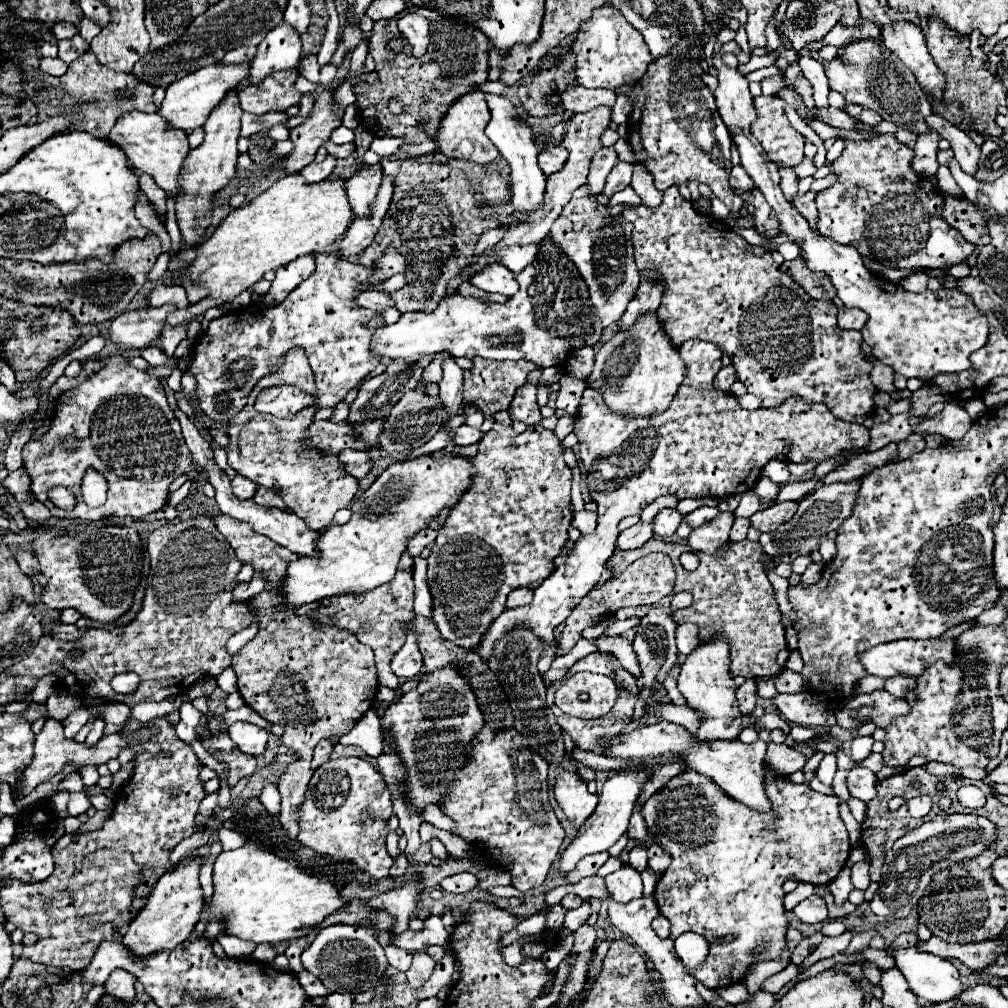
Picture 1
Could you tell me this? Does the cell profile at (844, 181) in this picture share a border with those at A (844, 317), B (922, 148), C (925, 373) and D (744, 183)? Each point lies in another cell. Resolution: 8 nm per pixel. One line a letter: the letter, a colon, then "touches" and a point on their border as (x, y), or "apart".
A: apart
B: touches (910, 166)
C: touches (838, 242)
D: apart

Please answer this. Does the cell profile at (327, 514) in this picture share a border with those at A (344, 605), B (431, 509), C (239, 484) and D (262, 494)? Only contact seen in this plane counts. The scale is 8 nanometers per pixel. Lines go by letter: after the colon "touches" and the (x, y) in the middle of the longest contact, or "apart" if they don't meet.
A: apart
B: touches (325, 527)
C: touches (248, 478)
D: touches (276, 493)

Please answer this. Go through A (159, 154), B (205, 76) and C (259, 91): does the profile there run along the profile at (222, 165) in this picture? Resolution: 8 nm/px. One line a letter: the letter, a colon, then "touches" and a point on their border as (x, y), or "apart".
A: touches (181, 172)
B: touches (217, 103)
C: touches (239, 100)

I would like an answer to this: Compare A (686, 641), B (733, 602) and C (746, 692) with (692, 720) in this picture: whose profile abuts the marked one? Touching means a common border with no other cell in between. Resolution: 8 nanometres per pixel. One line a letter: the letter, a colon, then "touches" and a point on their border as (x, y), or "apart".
A: apart
B: apart
C: apart

